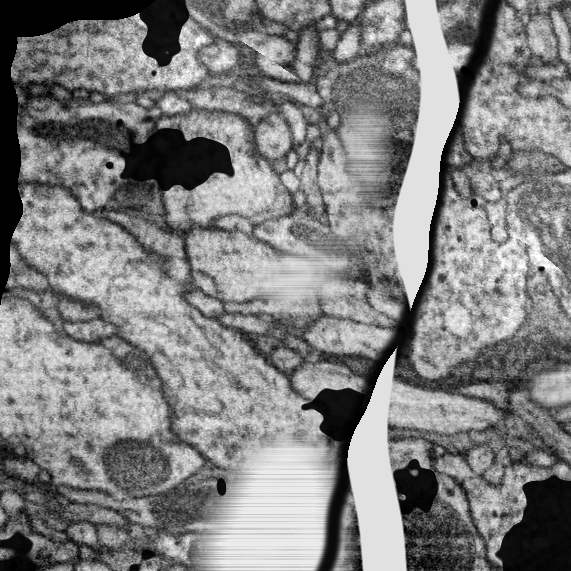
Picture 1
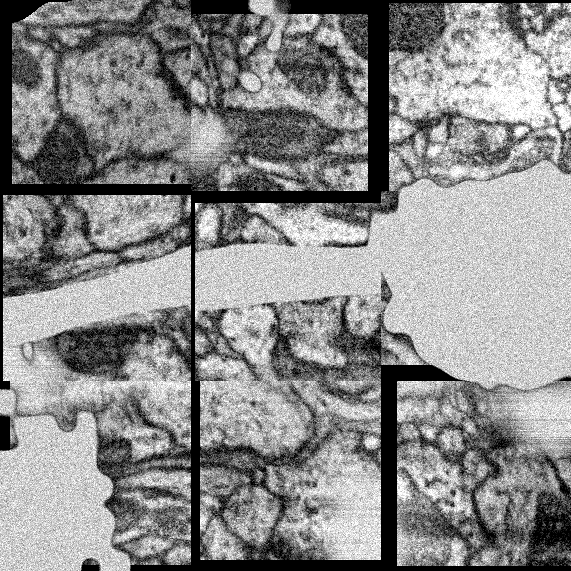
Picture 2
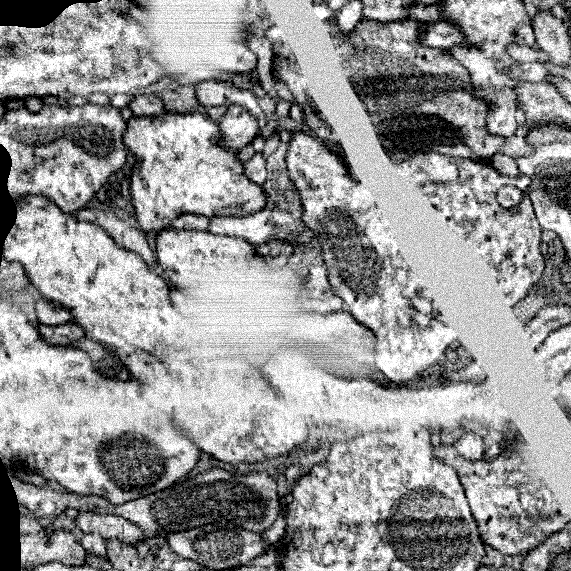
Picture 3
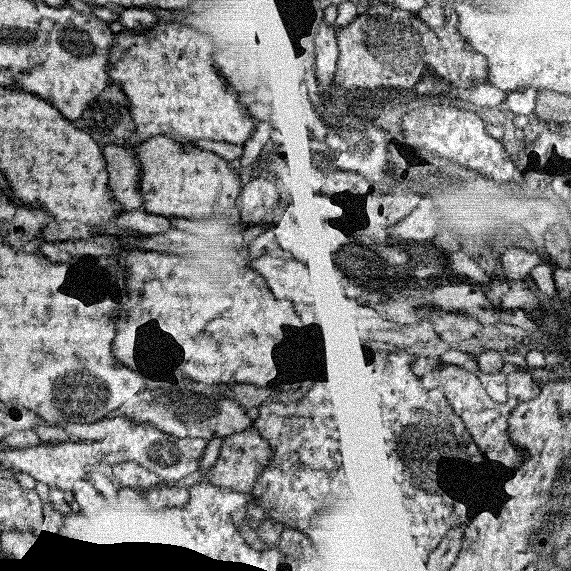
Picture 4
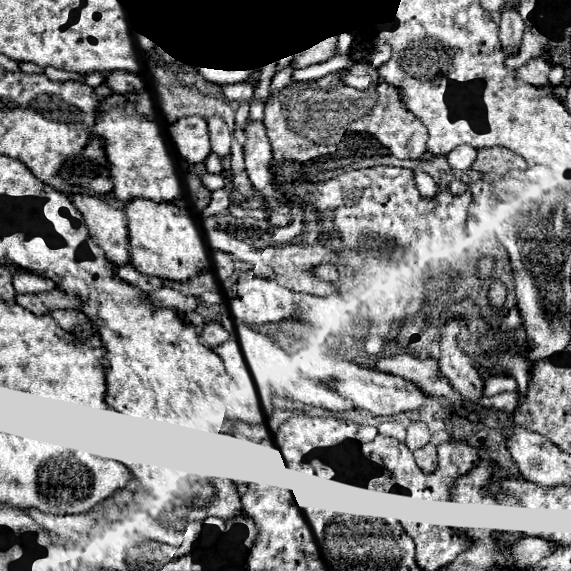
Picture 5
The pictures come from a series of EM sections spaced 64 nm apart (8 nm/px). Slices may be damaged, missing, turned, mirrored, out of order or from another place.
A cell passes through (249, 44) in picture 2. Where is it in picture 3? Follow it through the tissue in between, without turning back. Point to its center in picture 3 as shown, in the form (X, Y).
(347, 19)

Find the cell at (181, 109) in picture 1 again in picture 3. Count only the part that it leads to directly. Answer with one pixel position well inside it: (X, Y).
(141, 106)

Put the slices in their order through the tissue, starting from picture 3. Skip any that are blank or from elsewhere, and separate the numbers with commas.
3, 1, 5, 4, 2

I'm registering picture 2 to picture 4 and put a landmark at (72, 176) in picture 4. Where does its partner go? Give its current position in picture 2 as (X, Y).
(28, 229)

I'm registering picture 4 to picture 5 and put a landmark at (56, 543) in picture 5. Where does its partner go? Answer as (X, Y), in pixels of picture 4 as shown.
(73, 446)

